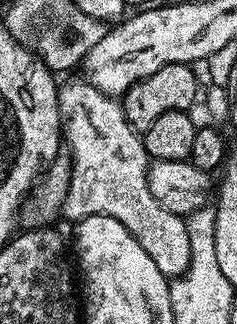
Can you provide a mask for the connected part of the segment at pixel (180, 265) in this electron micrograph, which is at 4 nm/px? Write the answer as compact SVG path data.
M86 79L71 80L59 89L59 118L66 147L67 144L71 147L71 181L65 194L62 215L68 216L71 222L78 222L90 216L117 218L117 222L121 222L121 226L125 226L125 230L129 230L129 234L137 238L145 254L153 258L153 263L156 264L157 270L161 270L163 276L182 276L189 266L187 221L184 217L165 210L165 206L161 206L161 202L153 198L147 177L149 157L143 145L143 138L125 118L122 103L116 97L107 96L101 90L97 90Z

